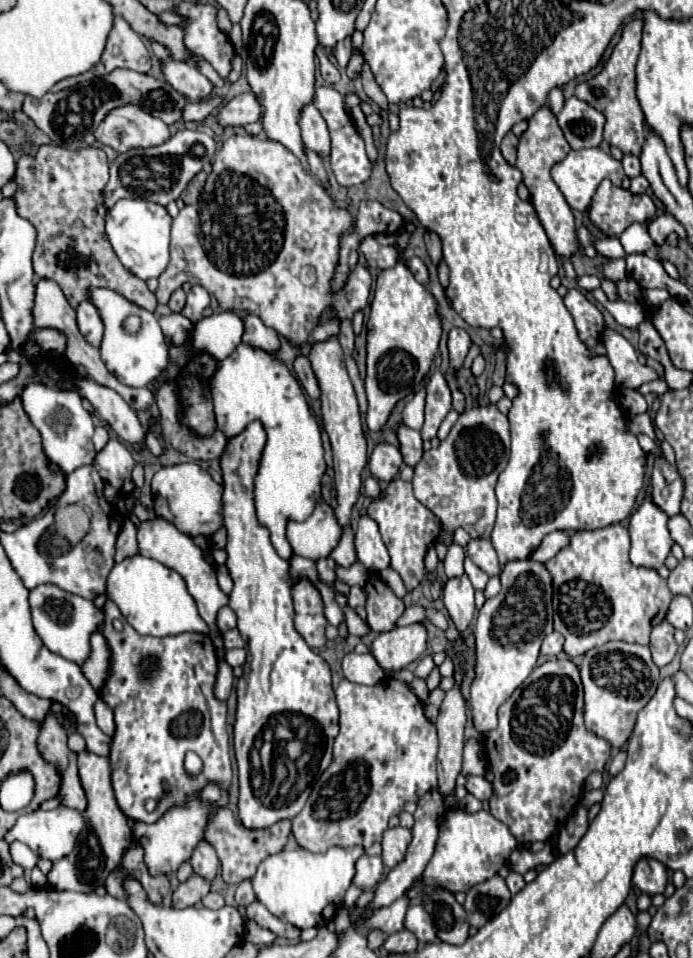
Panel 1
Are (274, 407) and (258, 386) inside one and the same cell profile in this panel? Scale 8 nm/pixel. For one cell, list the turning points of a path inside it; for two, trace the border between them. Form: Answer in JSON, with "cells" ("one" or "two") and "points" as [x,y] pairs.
{"cells":"one","points":[[266,397]]}

